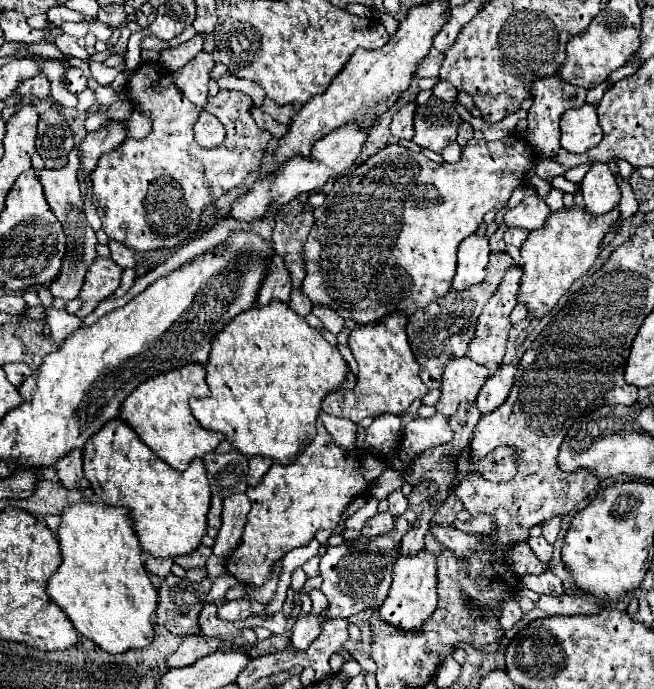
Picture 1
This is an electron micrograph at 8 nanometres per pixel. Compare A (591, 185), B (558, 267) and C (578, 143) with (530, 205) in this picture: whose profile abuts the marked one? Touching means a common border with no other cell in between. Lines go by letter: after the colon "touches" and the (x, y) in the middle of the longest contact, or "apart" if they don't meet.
A: apart
B: touches (543, 225)
C: apart

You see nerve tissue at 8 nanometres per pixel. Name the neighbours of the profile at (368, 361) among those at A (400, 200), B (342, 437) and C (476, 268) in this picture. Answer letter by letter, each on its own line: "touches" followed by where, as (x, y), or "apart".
A: touches (382, 317)
B: touches (338, 416)
C: apart

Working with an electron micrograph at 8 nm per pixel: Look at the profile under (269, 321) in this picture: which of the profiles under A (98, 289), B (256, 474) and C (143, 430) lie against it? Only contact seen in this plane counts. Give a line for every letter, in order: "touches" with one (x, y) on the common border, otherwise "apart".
A: apart
B: touches (262, 457)
C: touches (203, 397)

